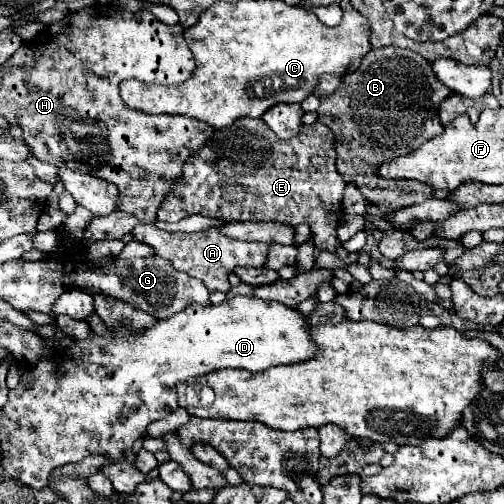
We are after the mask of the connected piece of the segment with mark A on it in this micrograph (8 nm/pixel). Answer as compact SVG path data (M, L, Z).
M137 224L133 228L133 240L149 244L157 256L167 258L177 270L187 272L191 278L199 278L209 292L229 292L227 276L237 266L263 266L267 256L267 244L261 242L247 242L247 240L233 240L225 236L219 228L211 226L205 232L167 232L159 230L155 224Z

